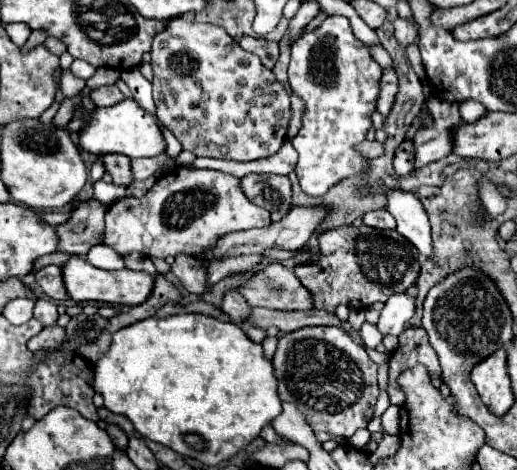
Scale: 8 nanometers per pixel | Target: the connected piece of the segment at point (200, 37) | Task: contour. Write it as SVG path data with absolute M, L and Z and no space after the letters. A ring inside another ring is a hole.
M176 17L154 37L150 55L154 69L152 87L156 117L168 131L174 133L186 151L192 151L196 157L232 161L254 161L280 151L292 119L290 97L282 83L276 81L274 73L264 67L256 55L240 49L240 45L222 27Z

